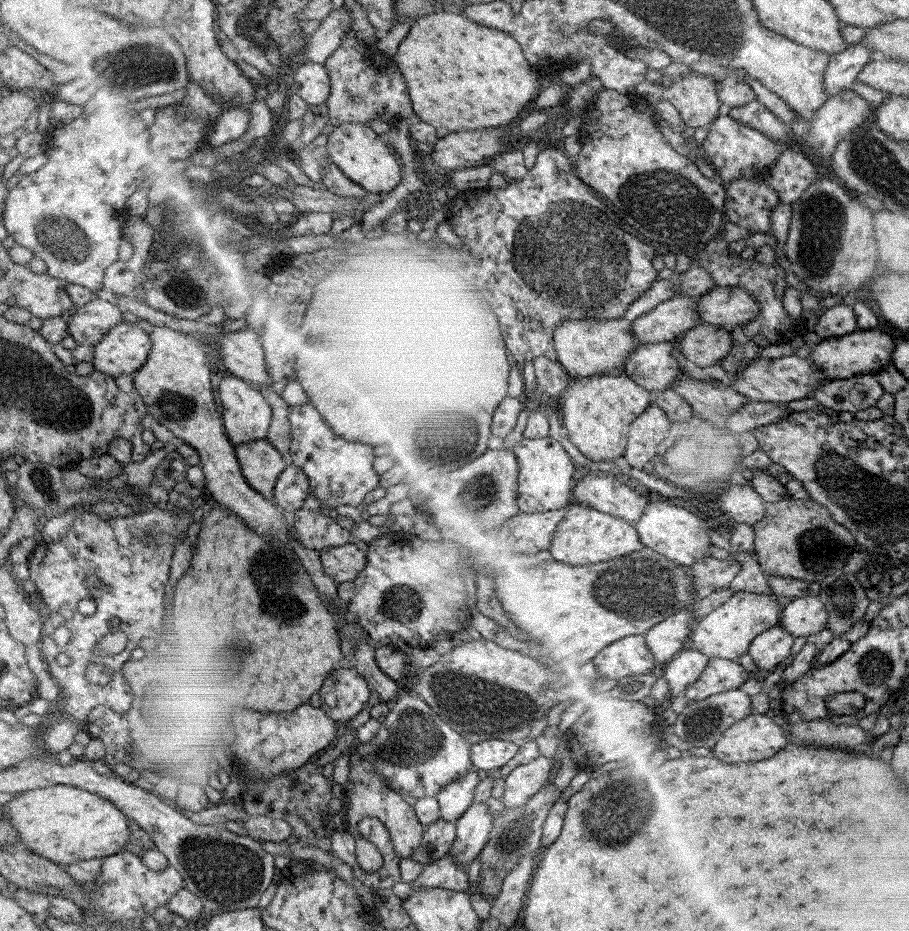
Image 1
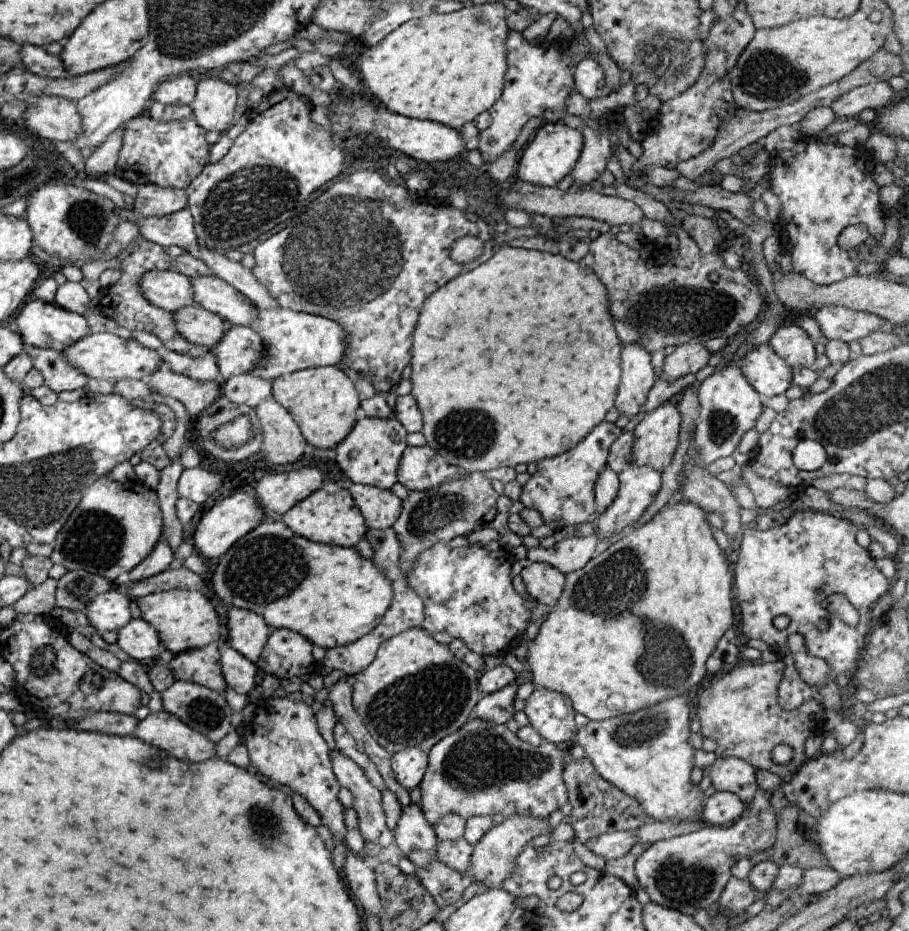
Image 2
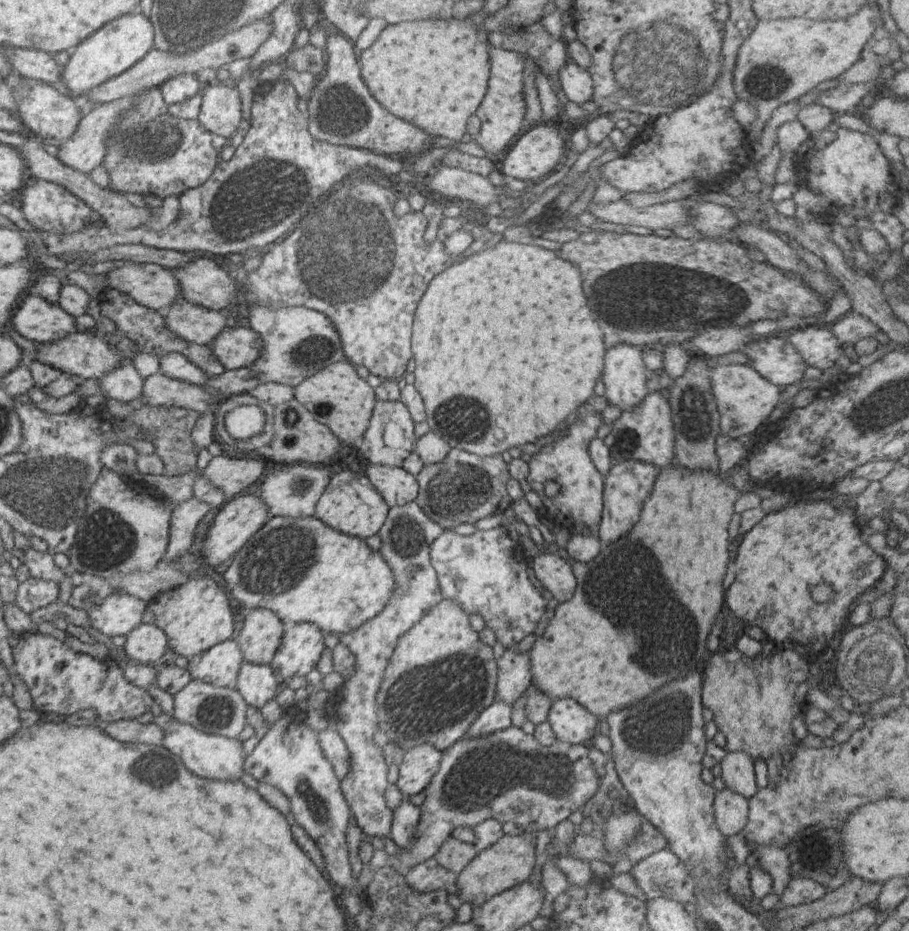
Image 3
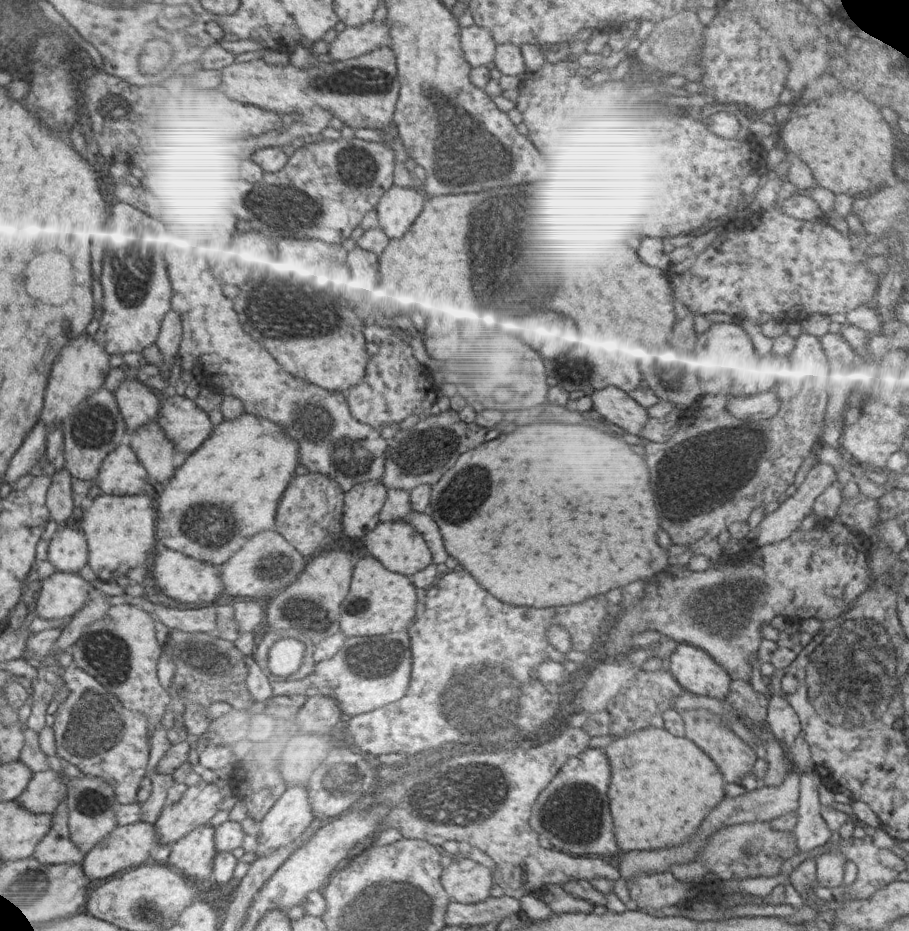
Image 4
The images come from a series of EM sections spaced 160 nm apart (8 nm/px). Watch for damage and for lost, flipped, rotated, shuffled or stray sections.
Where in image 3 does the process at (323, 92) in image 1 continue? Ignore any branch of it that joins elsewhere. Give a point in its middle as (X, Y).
(576, 82)

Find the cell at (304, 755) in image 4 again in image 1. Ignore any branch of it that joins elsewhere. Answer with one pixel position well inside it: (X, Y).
(705, 344)

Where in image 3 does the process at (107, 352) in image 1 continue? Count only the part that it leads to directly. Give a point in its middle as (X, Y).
(773, 357)

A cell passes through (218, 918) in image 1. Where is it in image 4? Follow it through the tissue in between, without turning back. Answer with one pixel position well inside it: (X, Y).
(355, 1)

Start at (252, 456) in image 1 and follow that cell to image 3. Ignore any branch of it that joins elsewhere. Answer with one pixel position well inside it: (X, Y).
(623, 501)

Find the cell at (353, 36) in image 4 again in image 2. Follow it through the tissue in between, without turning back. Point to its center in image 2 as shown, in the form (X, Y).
(689, 873)

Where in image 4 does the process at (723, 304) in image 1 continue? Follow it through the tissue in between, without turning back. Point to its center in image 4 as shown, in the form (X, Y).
(288, 818)

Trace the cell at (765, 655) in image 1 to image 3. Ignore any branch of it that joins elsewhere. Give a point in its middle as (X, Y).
(145, 643)

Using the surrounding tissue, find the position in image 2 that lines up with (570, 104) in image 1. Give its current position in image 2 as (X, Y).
(341, 96)

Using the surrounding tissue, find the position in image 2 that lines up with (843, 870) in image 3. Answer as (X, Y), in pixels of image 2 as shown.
(842, 860)

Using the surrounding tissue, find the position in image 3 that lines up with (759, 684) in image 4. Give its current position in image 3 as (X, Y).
(573, 112)

